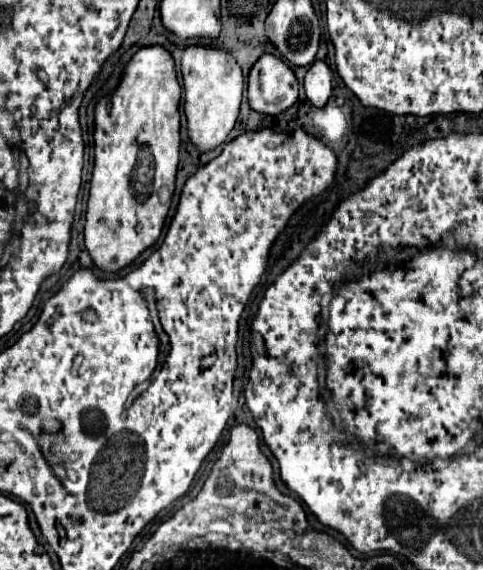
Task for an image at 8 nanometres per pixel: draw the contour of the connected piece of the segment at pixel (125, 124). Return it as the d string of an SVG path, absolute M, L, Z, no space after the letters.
M144 47L132 57L126 67L124 79L116 93L108 99L100 99L96 105L96 129L94 129L94 173L90 179L88 209L84 241L92 257L92 265L106 271L118 273L120 269L134 263L134 259L150 249L164 227L170 199L174 193L178 153L180 153L180 85L176 81L174 59L164 47Z

